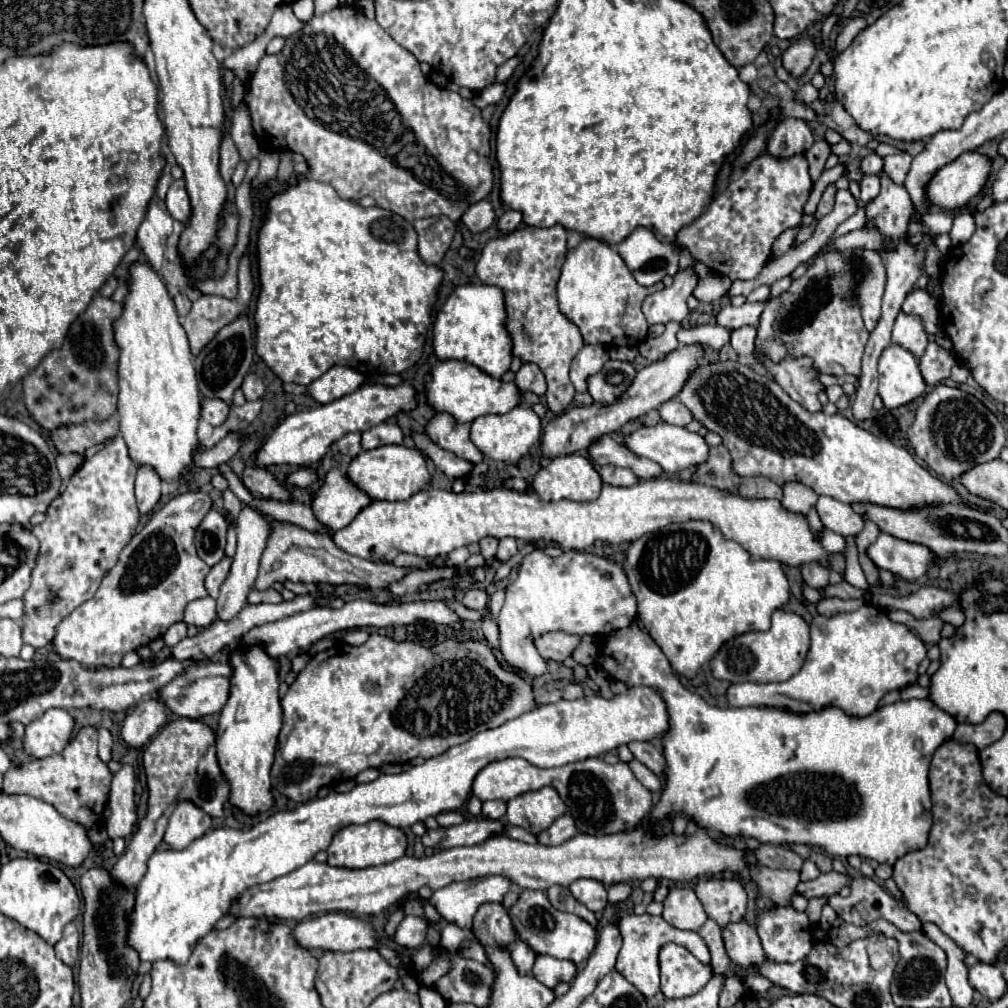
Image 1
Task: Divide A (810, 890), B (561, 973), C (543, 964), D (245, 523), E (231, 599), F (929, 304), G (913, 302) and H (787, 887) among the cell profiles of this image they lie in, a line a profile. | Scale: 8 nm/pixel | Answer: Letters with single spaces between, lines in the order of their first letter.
A
B C
D E
F G
H

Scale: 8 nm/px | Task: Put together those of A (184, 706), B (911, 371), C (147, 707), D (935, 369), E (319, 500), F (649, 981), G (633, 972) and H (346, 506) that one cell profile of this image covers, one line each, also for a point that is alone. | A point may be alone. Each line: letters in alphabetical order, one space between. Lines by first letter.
A
B
C
D
E H
F G

